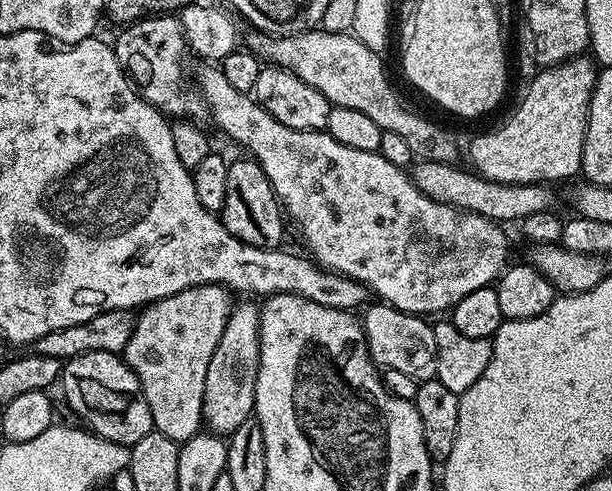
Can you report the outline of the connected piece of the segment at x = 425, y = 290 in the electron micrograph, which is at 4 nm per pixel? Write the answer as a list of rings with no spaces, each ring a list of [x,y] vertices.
[[[202,64],[198,74],[196,70],[196,85],[208,110],[210,106],[210,114],[214,117],[215,124],[232,141],[239,142],[246,149],[243,151],[255,162],[258,162],[260,168],[264,168],[264,176],[268,176],[285,217],[289,221],[291,218],[298,225],[299,232],[302,233],[302,242],[306,245],[305,253],[324,269],[343,274],[364,284],[375,299],[381,300],[387,306],[394,306],[398,310],[403,310],[405,314],[419,316],[431,316],[430,314],[438,314],[441,310],[453,311],[454,305],[460,300],[464,300],[464,296],[468,296],[468,292],[476,292],[480,288],[497,283],[502,271],[506,269],[508,265],[506,257],[510,254],[510,246],[506,243],[505,232],[502,231],[505,229],[491,218],[485,218],[467,210],[457,210],[455,206],[440,204],[436,200],[432,200],[432,196],[424,196],[424,192],[418,190],[418,185],[415,184],[413,177],[403,167],[384,160],[384,156],[376,150],[360,152],[360,148],[348,148],[348,144],[340,144],[340,140],[336,140],[325,130],[301,130],[300,128],[288,128],[288,124],[280,124],[280,120],[276,120],[276,116],[267,112],[250,94],[236,92],[236,88],[232,88],[232,84],[228,84],[224,72],[217,65]]]

